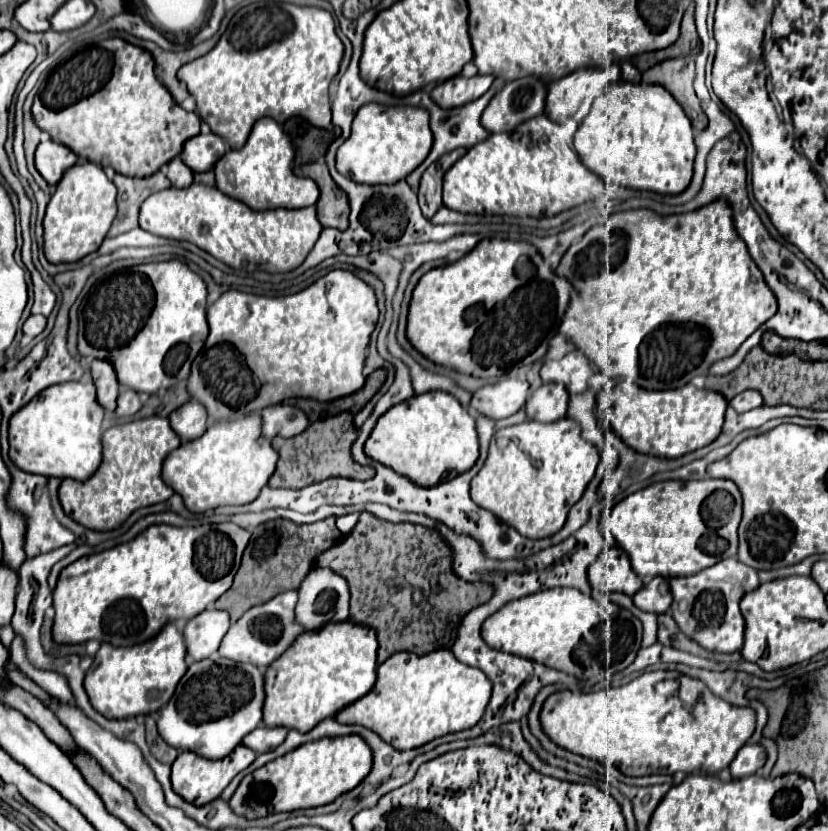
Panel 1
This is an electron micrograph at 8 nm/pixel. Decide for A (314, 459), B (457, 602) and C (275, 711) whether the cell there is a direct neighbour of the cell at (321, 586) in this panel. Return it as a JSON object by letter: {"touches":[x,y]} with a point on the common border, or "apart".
{"A":"apart","B":{"touches":[344,579]},"C":{"touches":[327,623]}}

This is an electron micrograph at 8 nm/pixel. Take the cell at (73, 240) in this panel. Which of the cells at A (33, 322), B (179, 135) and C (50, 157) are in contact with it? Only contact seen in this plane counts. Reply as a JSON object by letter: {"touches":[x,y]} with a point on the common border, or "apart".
{"A":"apart","B":{"touches":[93,162]},"C":{"touches":[62,175]}}

